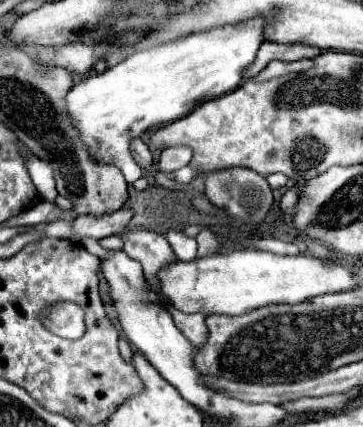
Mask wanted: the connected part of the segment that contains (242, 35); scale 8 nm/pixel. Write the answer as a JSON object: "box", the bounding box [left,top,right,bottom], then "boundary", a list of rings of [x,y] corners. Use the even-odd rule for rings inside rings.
{"box":[65,16,267,184],"boundary":[[[257,16],[237,24],[215,26],[207,32],[193,32],[173,42],[135,52],[103,74],[93,74],[77,82],[65,100],[75,128],[89,146],[89,154],[97,162],[117,166],[129,184],[139,180],[143,170],[139,172],[129,152],[131,140],[153,126],[165,126],[187,116],[197,102],[235,90],[243,80],[243,72],[253,64],[259,46],[267,42],[263,34],[265,24],[267,20]]]}

